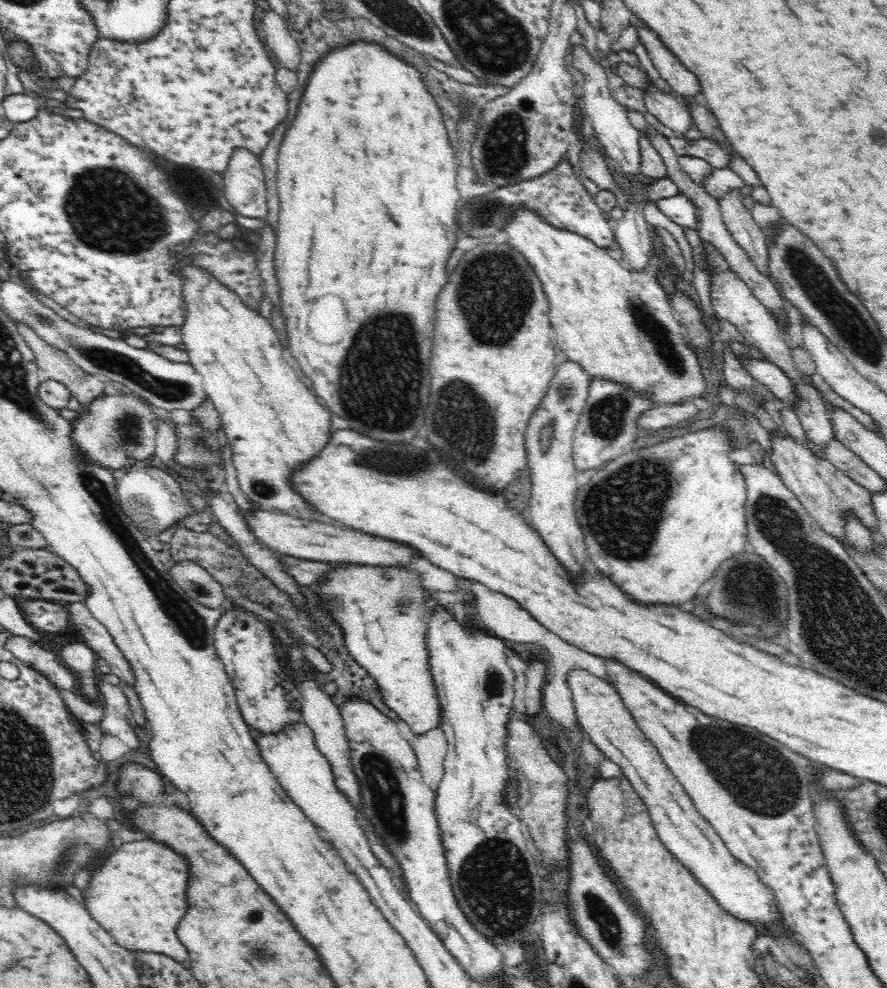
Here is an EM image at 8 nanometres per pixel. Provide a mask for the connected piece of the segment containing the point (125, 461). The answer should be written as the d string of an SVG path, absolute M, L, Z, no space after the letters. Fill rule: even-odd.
M107 392L90 403L87 412L74 420L73 440L79 452L110 472L125 471L134 466L160 465L155 453L157 416L139 396Z

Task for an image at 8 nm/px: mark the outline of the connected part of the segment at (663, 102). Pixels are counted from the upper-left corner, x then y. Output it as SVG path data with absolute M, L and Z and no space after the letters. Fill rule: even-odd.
M650 84L644 90L644 104L647 111L653 114L664 126L668 126L681 136L694 127L690 113L680 105L668 92L664 92Z

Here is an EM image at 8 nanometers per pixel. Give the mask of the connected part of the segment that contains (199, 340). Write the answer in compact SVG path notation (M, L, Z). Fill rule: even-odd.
M188 260L183 261L179 268L179 274L183 276L183 289L181 295L183 296L184 305L184 326L180 328L180 336L182 336L182 342L184 342L184 350L190 358L190 364L192 368L202 377L203 387L209 402L212 406L218 410L220 416L220 422L222 422L222 428L224 428L224 434L228 438L228 444L230 444L230 450L232 450L232 462L234 462L234 468L236 468L236 476L238 476L238 484L240 489L245 493L248 499L256 501L261 504L260 508L266 511L292 513L294 510L300 510L300 512L317 512L311 504L306 503L294 489L292 489L291 474L298 468L306 466L310 460L314 460L330 441L330 432L332 432L333 425L331 424L331 412L321 403L317 396L314 396L312 392L308 390L306 380L300 380L300 375L292 368L292 365L288 362L285 352L280 352L280 348L276 348L276 330L272 328L272 324L268 322L264 316L260 315L256 309L252 309L244 301L240 299L238 293L232 291L232 288L226 287L220 280L216 279L216 276L212 275L212 272L206 271L206 269L192 263L188 263Z

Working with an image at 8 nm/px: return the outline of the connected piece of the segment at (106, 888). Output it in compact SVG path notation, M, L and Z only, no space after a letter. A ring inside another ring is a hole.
M140 840L128 842L116 848L106 862L94 871L89 880L89 886L82 892L84 904L92 919L97 920L100 927L118 945L134 952L156 952L164 954L178 963L189 960L185 946L178 939L176 920L186 912L186 882L188 882L188 859L168 848L166 844L156 840Z

